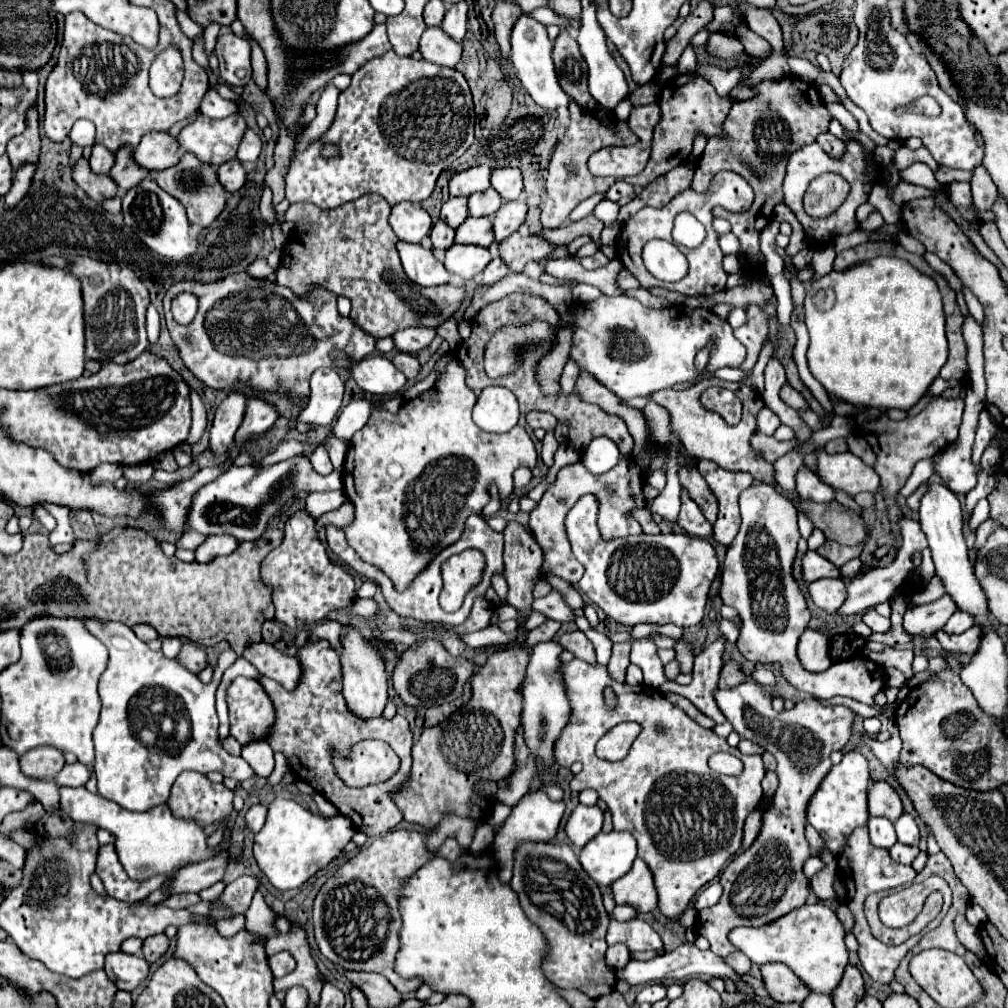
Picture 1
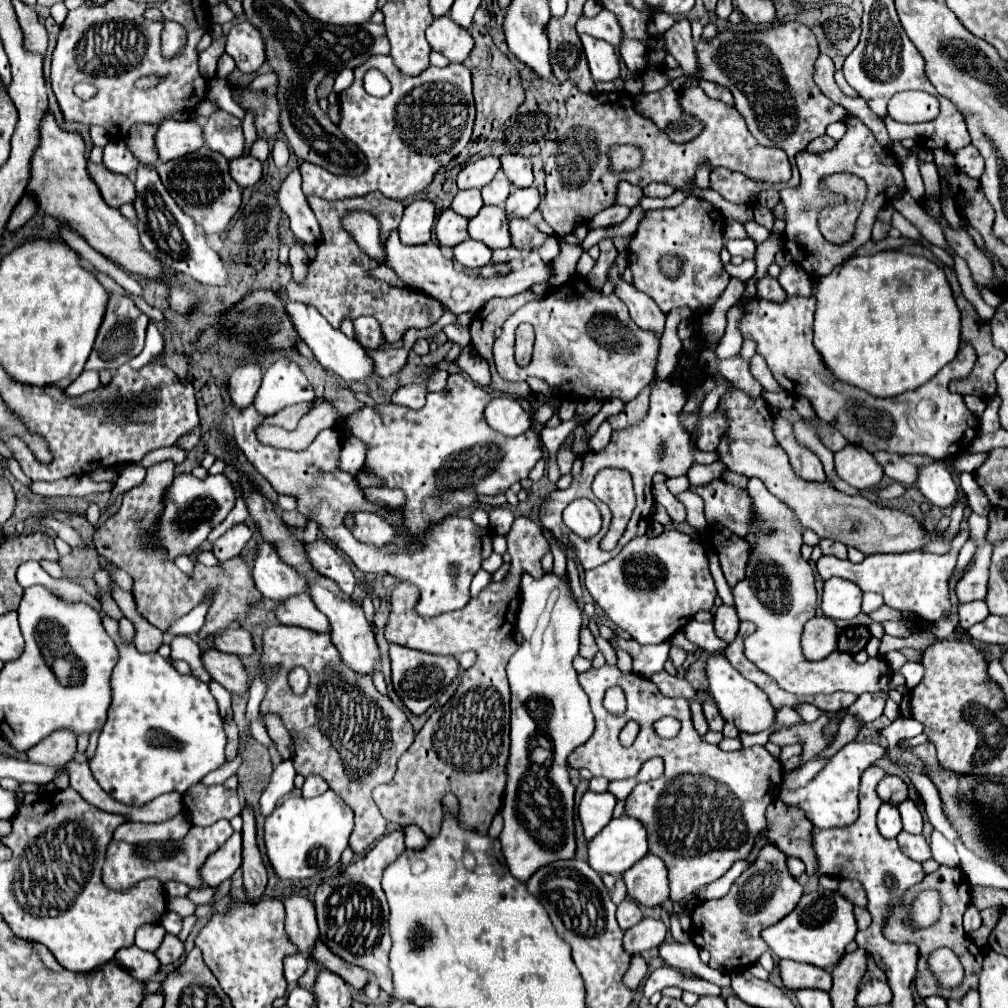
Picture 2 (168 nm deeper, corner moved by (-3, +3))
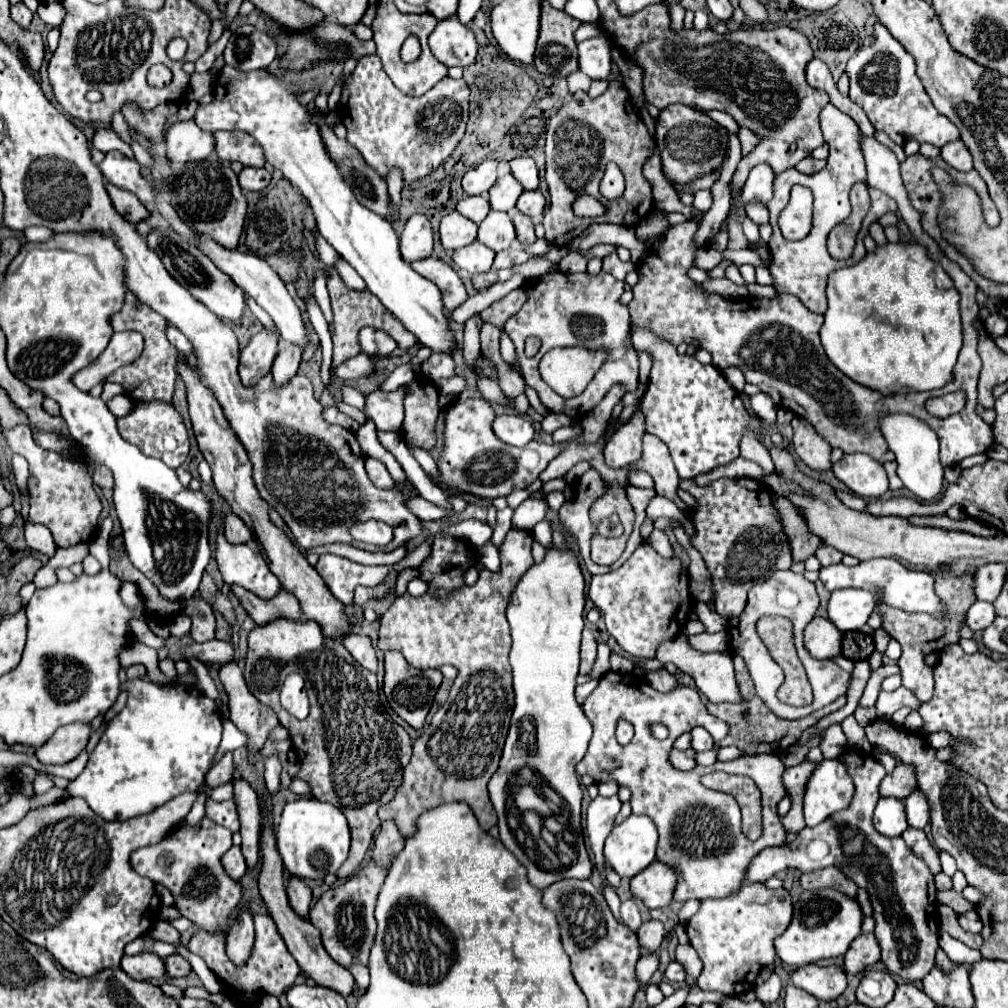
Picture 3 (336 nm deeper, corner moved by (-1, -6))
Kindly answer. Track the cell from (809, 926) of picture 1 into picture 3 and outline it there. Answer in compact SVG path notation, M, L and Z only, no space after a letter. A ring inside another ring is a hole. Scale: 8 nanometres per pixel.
M829 887L803 891L795 903L791 925L781 937L775 939L775 951L781 961L791 967L803 967L809 965L809 961L841 957L849 949L851 941L861 933L861 919L863 913L859 903L841 891Z

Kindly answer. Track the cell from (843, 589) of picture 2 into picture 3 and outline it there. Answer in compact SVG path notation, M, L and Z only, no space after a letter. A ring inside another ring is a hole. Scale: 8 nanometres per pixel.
M839 589L829 599L829 619L839 631L861 629L875 609L875 597L865 589Z

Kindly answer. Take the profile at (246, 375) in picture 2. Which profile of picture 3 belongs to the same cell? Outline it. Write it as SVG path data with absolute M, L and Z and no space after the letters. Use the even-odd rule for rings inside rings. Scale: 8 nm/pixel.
M263 329L257 333L247 347L241 349L241 363L239 375L245 385L255 385L265 373L271 371L271 365L277 357L277 343L279 333L271 329Z

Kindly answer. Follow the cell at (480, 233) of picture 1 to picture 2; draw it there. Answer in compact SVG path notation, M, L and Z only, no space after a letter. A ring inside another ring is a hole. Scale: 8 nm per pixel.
M483 206L477 216L469 220L469 238L483 242L491 250L511 246L507 218L501 206Z

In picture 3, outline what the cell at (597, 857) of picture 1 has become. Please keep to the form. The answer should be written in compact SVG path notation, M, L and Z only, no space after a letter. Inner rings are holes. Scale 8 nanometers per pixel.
M629 815L605 841L605 857L621 877L635 877L655 859L657 827L647 815Z

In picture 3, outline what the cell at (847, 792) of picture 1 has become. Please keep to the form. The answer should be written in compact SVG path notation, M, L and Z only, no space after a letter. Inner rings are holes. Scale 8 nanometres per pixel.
M823 759L813 769L803 797L803 813L805 823L809 827L825 821L835 811L849 807L853 799L853 783L849 781L849 773L845 765L837 759Z

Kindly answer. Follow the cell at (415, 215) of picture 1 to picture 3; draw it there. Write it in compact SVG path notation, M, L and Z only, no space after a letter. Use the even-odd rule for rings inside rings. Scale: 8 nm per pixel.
M425 215L409 217L401 235L401 255L407 263L427 259L433 251L433 233Z

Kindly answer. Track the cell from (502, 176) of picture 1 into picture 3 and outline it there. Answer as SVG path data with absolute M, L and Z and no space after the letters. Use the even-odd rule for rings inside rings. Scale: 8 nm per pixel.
M519 157L511 163L511 173L517 177L517 181L525 189L537 189L539 187L539 169L531 157Z

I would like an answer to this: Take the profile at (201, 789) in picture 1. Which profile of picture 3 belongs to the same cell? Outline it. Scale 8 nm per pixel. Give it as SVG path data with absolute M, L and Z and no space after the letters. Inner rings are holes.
M207 799L207 817L211 817L215 823L231 829L233 833L239 831L239 817L237 817L237 807L233 801L223 801L217 803L213 799Z

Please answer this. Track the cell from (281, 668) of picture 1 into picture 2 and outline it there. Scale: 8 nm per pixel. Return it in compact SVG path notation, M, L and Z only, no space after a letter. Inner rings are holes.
M227 628L219 634L215 634L215 648L225 654L235 654L235 656L249 656L255 652L251 632L247 632L243 628L239 628L239 630Z

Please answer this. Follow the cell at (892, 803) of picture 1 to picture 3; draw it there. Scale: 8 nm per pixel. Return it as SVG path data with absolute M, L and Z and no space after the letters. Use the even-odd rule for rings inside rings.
M897 763L897 767L881 781L881 797L907 797L917 787L913 765Z

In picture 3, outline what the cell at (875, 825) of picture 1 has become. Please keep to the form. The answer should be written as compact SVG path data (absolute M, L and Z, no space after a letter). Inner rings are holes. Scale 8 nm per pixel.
M881 797L873 813L873 825L885 837L899 837L909 827L903 799Z

